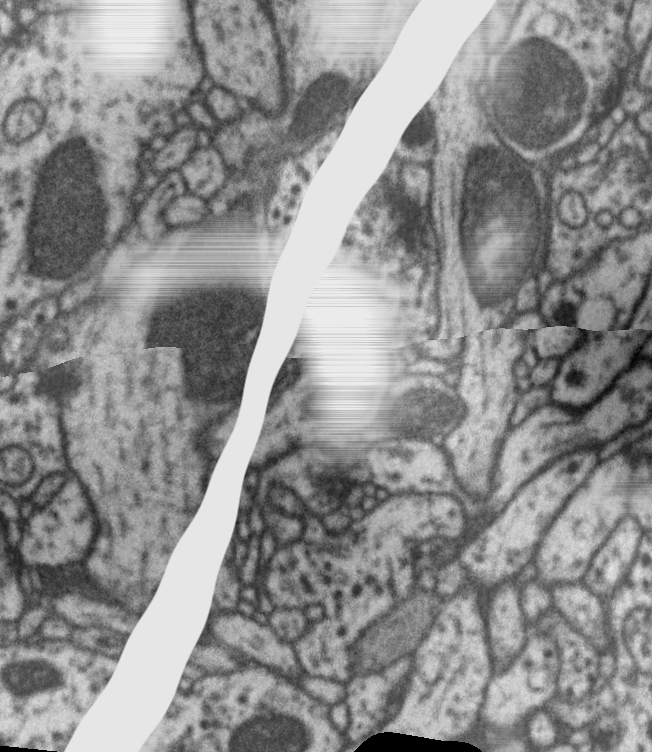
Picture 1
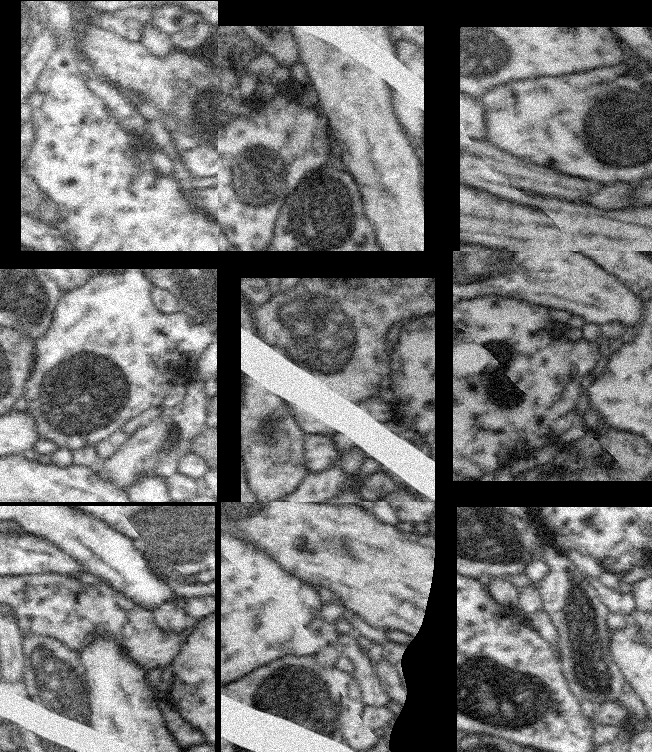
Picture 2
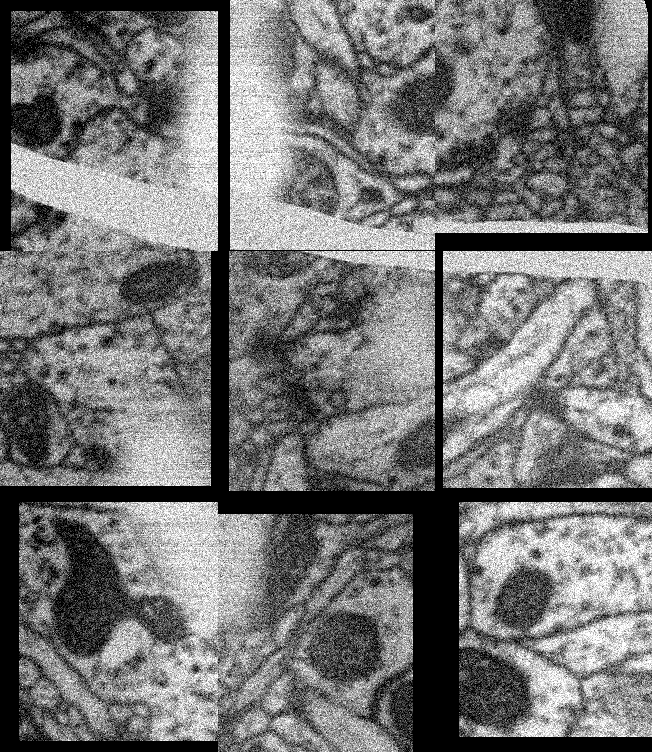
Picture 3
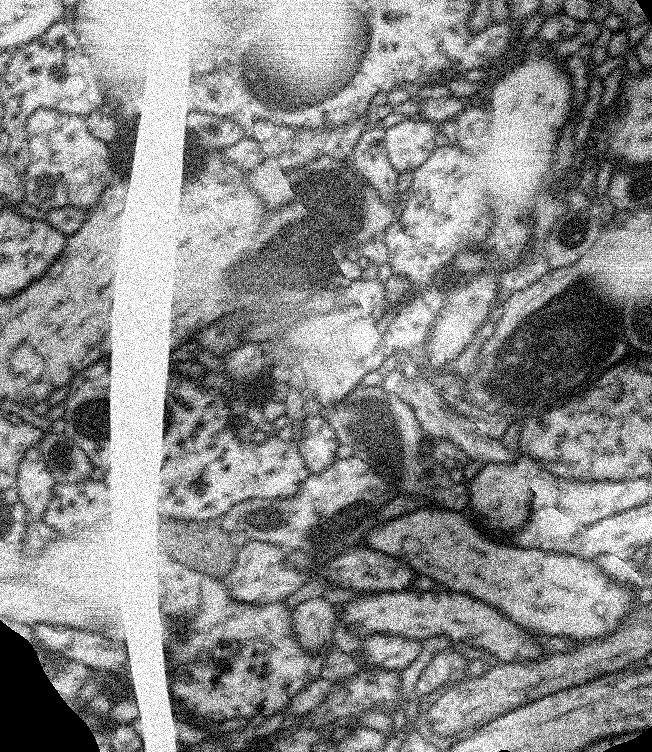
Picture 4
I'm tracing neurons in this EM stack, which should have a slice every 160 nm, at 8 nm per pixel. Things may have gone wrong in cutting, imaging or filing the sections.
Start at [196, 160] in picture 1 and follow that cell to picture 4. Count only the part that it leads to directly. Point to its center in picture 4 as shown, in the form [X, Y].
[407, 145]

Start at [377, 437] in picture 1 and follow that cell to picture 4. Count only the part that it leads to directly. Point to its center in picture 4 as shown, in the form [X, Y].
[383, 431]

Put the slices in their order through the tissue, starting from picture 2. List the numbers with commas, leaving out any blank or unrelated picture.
2, 3, 4, 1

